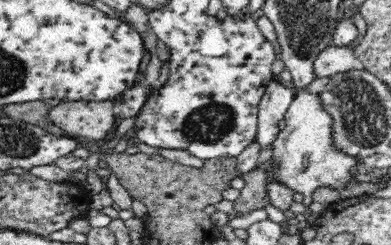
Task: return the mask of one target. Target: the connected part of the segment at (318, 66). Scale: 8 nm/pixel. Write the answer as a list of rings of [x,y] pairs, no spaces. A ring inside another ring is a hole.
[[[352,42],[344,46],[330,45],[318,54],[313,67],[318,78],[331,77],[333,74],[362,69],[362,63],[355,57]]]

